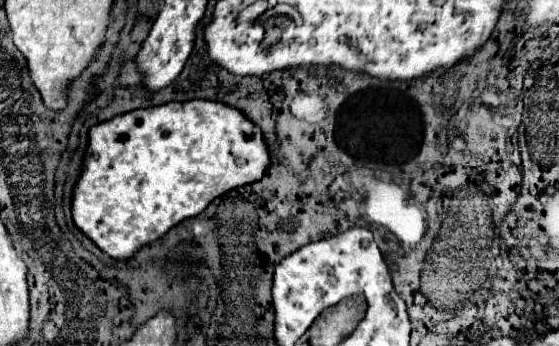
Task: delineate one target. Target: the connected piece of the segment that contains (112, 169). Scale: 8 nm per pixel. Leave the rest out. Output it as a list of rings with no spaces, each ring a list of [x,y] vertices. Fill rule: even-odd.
[[[188,100],[132,110],[90,130],[88,158],[74,188],[74,222],[108,256],[116,260],[130,258],[140,246],[158,240],[172,226],[204,212],[218,196],[262,180],[268,164],[268,146],[260,128],[238,108],[212,100]]]

